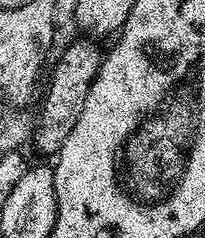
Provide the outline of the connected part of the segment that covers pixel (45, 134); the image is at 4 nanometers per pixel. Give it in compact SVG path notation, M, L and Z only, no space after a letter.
M77 38L68 49L60 56L60 61L56 64L56 69L52 72L52 81L48 84L48 94L44 98L44 106L40 110L39 118L35 121L32 129L31 147L36 147L38 151L49 158L55 157L61 150L62 146L66 146L66 138L70 138L70 130L74 130L74 122L78 118L78 114L82 114L82 106L86 102L86 94L90 94L90 86L94 82L94 78L100 69L102 59L102 48L100 48L95 39Z

